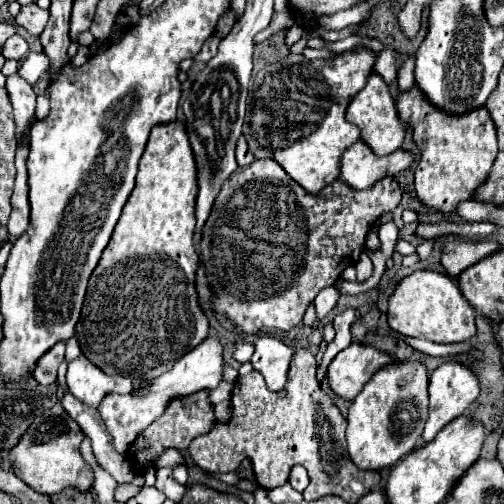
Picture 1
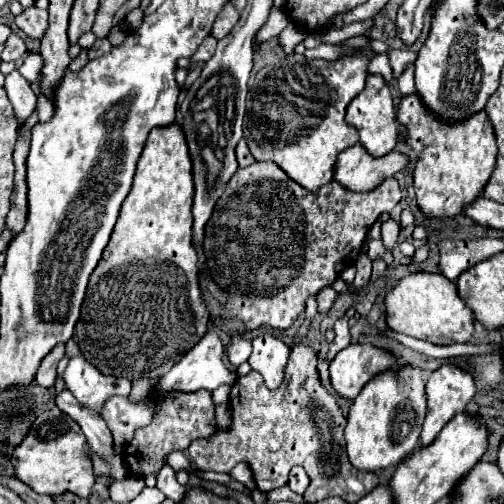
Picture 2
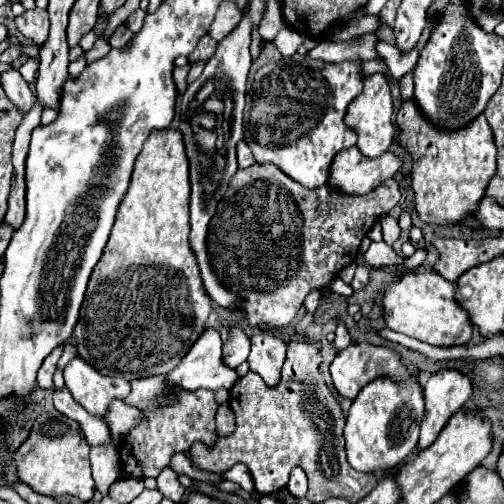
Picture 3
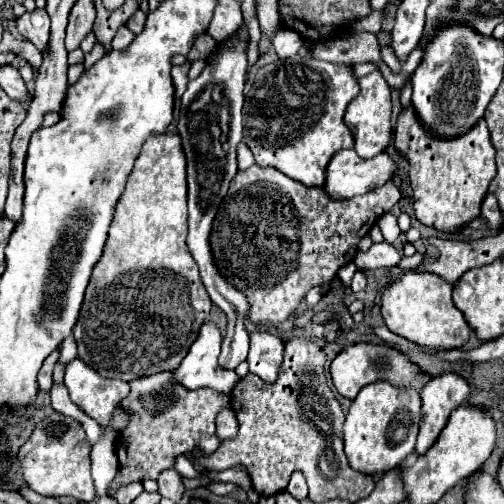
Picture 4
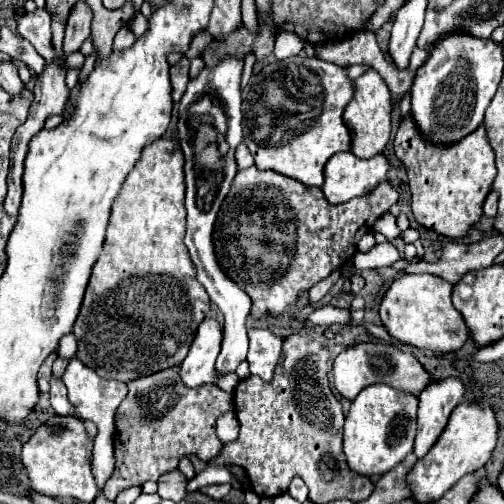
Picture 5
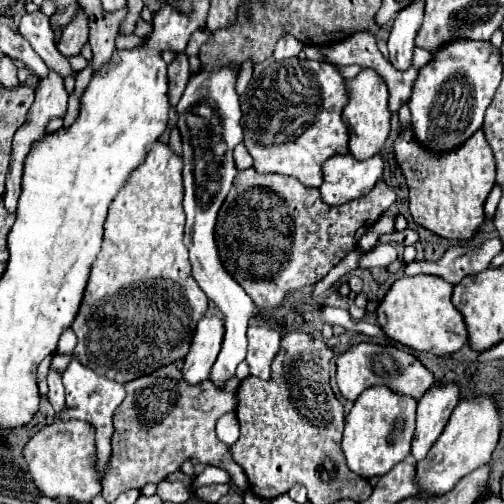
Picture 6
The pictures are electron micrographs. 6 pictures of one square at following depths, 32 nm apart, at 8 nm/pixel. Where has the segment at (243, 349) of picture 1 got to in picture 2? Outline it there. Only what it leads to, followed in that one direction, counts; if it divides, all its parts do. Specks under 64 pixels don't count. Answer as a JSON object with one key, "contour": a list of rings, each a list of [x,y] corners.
{"contour":[[[236,334],[236,336],[230,338],[226,352],[228,352],[228,362],[230,362],[232,366],[240,366],[242,362],[248,360],[248,356],[250,356],[250,352],[252,352],[252,344],[246,342],[244,336]]]}

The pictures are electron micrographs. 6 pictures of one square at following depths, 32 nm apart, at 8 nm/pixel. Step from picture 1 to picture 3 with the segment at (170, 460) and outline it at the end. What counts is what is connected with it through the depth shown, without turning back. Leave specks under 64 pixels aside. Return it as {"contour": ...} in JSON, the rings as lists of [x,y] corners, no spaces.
{"contour":[[[174,454],[172,456],[172,464],[170,464],[178,474],[186,474],[194,480],[206,480],[206,482],[222,482],[222,478],[218,474],[208,474],[206,470],[200,470],[192,464],[190,458],[186,458],[186,454]]]}

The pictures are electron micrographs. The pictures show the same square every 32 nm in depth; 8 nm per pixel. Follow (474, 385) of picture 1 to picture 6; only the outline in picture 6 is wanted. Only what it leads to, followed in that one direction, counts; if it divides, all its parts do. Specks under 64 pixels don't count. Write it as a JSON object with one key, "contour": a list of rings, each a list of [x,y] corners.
{"contour":[[[456,384],[432,386],[422,396],[422,400],[418,402],[416,430],[414,430],[412,452],[410,452],[416,458],[416,462],[424,460],[432,444],[438,440],[458,400],[460,400],[460,388]]]}

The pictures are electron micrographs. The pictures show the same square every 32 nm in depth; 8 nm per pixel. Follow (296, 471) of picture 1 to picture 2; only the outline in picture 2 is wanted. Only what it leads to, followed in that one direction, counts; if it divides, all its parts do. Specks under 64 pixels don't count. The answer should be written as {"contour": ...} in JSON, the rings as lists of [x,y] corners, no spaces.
{"contour":[[[300,466],[292,468],[292,472],[290,472],[290,482],[288,482],[288,486],[292,488],[292,492],[296,492],[296,494],[304,494],[304,490],[308,488],[308,476],[306,476],[304,468],[300,468]]]}

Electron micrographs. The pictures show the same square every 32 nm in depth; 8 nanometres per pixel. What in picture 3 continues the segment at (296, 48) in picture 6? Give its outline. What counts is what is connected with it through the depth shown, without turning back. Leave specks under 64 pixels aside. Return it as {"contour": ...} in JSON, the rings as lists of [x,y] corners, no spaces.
{"contour":[[[282,28],[272,42],[282,56],[292,56],[292,54],[296,54],[298,46],[304,42],[304,34],[300,34],[294,28]]]}

